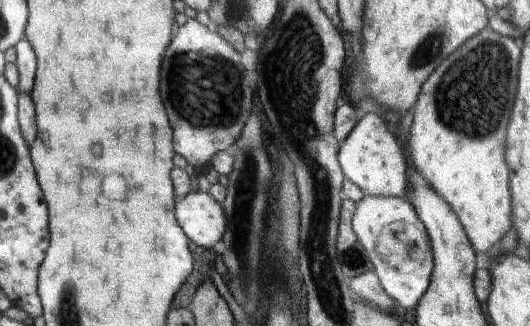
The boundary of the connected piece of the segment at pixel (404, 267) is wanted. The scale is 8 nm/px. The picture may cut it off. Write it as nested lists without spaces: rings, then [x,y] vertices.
[[[365,195],[357,203],[353,230],[368,251],[373,272],[380,278],[382,289],[404,310],[414,310],[424,297],[434,269],[433,251],[427,227],[413,204],[405,197]]]

